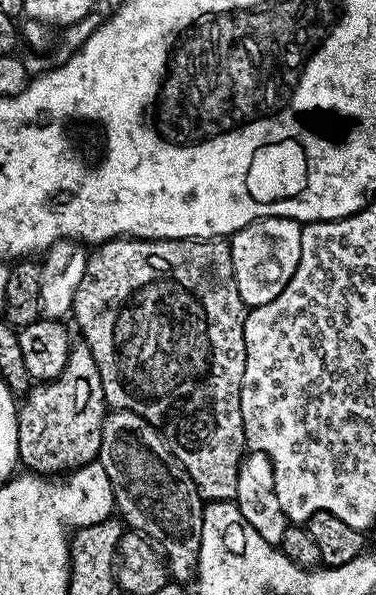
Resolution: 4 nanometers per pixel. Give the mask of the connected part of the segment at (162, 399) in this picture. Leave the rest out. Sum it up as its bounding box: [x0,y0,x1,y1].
[71,238,246,502]

